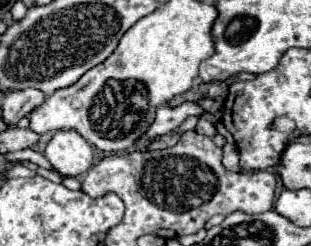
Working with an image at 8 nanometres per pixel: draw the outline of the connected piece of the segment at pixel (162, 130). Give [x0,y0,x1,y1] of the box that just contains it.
[141,102,205,140]

